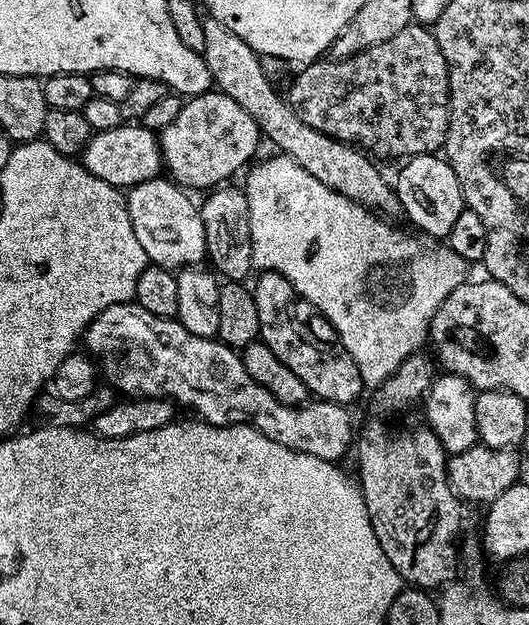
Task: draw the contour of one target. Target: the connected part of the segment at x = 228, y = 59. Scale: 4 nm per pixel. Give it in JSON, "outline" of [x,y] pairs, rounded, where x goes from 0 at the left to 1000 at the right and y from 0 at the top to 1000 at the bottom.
{"outline":[[[397,29],[386,30],[384,48],[388,51],[384,96],[395,106],[401,136],[433,157],[440,157],[440,163],[448,163],[448,170],[456,170],[456,176],[463,176],[463,182],[478,189],[491,213],[503,222],[507,218],[527,235],[522,238],[533,248],[554,253],[554,259],[561,259],[569,272],[580,272],[592,285],[599,285],[599,291],[622,298],[669,326],[699,333],[716,342],[733,342],[732,339],[754,333],[754,317],[745,299],[716,277],[716,269],[709,264],[715,261],[692,242],[673,237],[667,230],[631,224],[628,218],[607,214],[592,208],[592,202],[577,202],[577,195],[561,189],[561,182],[531,152],[529,142],[526,147],[512,136],[490,85],[480,83],[463,67],[456,67],[456,61],[448,61],[448,54],[433,48],[433,42],[418,42],[418,35]]]}

